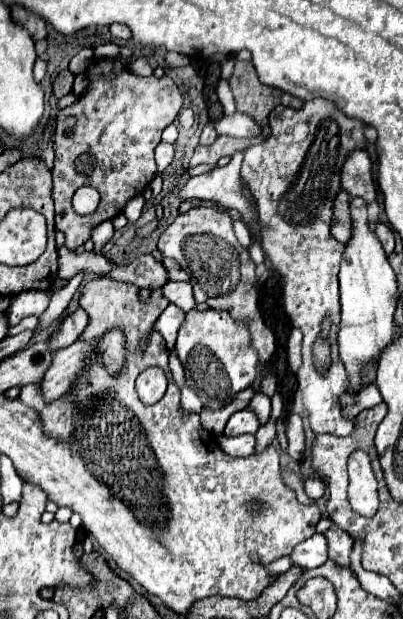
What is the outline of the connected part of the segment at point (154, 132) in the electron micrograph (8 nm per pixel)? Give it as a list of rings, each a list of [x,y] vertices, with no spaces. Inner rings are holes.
[[[104,58],[104,60],[94,60],[90,64],[88,78],[90,78],[90,88],[86,90],[86,94],[82,94],[74,106],[58,112],[56,136],[54,136],[56,160],[54,160],[54,174],[52,174],[54,176],[52,200],[56,204],[56,230],[64,234],[64,246],[72,252],[90,240],[92,230],[98,224],[122,214],[126,204],[146,190],[146,186],[156,176],[154,146],[160,142],[162,130],[174,122],[176,114],[182,108],[182,92],[178,90],[178,86],[172,82],[168,74],[164,74],[162,78],[156,78],[156,76],[142,78],[132,74],[120,60]],[[80,186],[92,186],[100,192],[100,204],[96,212],[88,216],[78,216],[70,204],[72,194]]]

